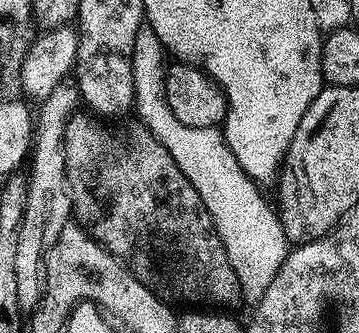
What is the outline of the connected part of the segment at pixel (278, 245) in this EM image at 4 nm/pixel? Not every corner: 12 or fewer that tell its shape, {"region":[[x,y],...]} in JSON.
{"region":[[135,34],[133,102],[199,190],[256,302],[291,251],[220,127],[179,122],[167,53]]}

